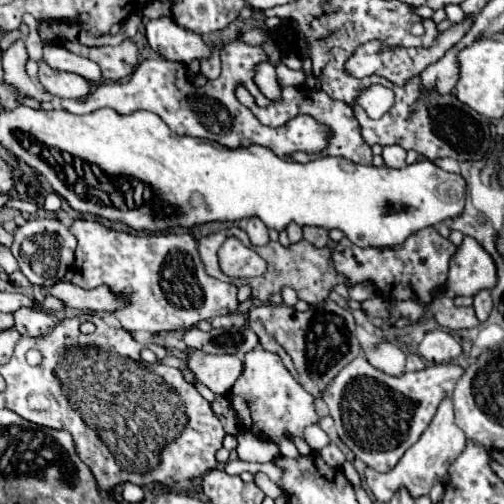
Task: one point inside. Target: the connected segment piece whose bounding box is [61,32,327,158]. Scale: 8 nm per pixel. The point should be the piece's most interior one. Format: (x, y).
(212, 112)

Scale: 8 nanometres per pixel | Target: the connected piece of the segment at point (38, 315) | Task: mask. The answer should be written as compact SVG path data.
M19 308L15 314L15 326L23 336L43 336L49 334L51 328L57 324L57 318L51 314L43 314L43 310L35 308Z

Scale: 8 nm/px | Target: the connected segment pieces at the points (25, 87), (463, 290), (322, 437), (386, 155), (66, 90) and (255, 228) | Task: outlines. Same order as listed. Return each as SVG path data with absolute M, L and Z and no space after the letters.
M21 36L17 42L13 42L5 52L3 52L3 70L5 70L5 84L13 84L21 94L33 96L35 100L51 100L51 96L37 84L37 80L29 78L25 74L25 64L29 60L27 48L25 48L25 38Z
M465 236L457 246L457 252L451 256L451 270L443 286L443 294L449 298L475 296L483 288L493 288L495 282L493 258L475 238Z
M317 424L307 426L307 430L303 430L303 438L309 446L327 446L329 444L329 436Z
M385 146L383 148L383 160L387 168L405 168L407 152L401 146Z
M39 60L39 82L49 94L59 98L85 98L89 94L89 82L83 76L53 70L43 60Z
M247 218L245 232L249 234L253 246L265 246L269 242L267 226L263 226L263 222L259 222L259 218Z

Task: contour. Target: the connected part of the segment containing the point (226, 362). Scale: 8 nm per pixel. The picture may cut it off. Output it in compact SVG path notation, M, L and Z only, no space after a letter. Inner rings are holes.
M187 348L185 354L195 378L215 394L229 394L239 374L243 374L243 360L235 354L203 354Z

